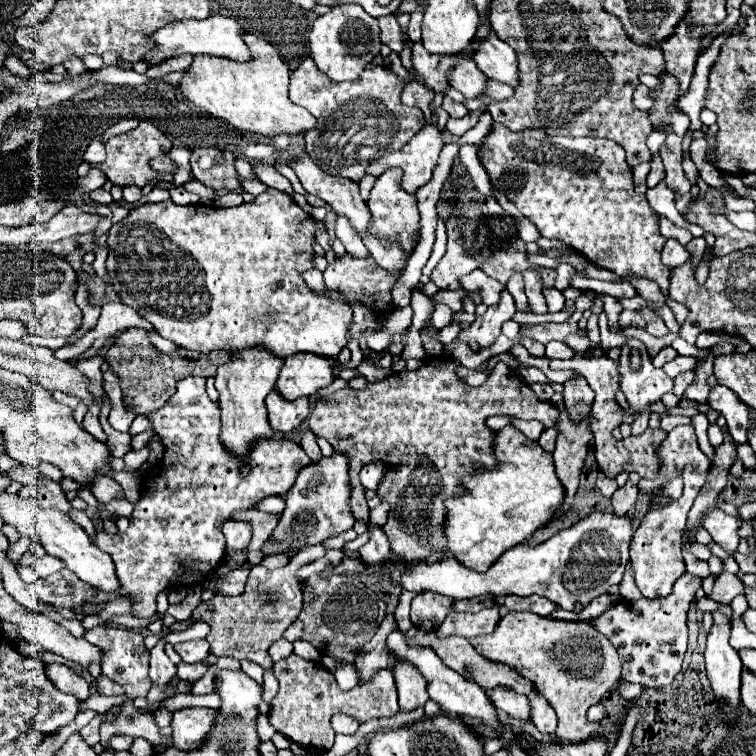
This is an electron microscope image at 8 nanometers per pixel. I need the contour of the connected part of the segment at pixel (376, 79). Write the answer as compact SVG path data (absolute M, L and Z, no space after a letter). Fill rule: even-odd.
M304 58L290 74L290 100L316 116L316 128L304 132L308 156L324 172L350 180L360 180L372 160L384 152L394 152L424 126L424 114L414 106L404 106L400 94L402 82L378 64L368 64L360 80L344 84L328 80L328 76L312 64L312 58Z

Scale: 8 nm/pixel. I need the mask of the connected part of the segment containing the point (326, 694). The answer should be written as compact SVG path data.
M296 654L276 662L274 670L280 682L280 690L276 698L270 702L268 720L276 732L284 734L286 738L290 738L292 742L304 748L320 748L320 750L332 748L335 732L331 727L330 719L336 713L348 714L354 716L358 722L366 722L372 718L390 718L400 710L396 684L390 668L382 668L380 672L376 672L376 676L372 676L370 682L360 682L348 692L340 690L334 675L322 664L304 660Z

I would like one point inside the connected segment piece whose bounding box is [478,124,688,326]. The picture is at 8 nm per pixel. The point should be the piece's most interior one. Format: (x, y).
(586, 180)

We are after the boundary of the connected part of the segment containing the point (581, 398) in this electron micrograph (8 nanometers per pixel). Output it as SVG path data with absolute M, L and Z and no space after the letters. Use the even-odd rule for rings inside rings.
M582 376L564 384L564 404L572 420L580 420L580 416L586 416L590 412L592 400L594 400L594 392Z

